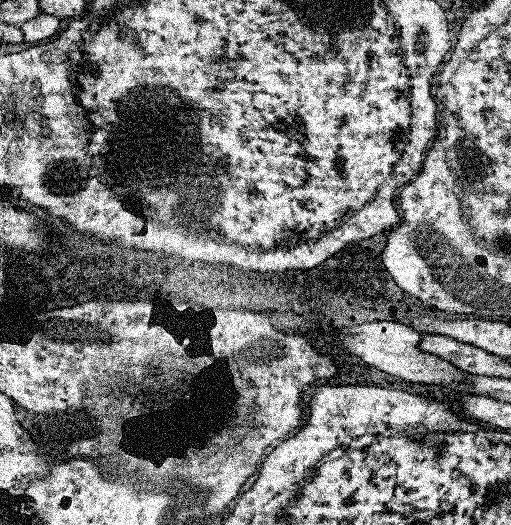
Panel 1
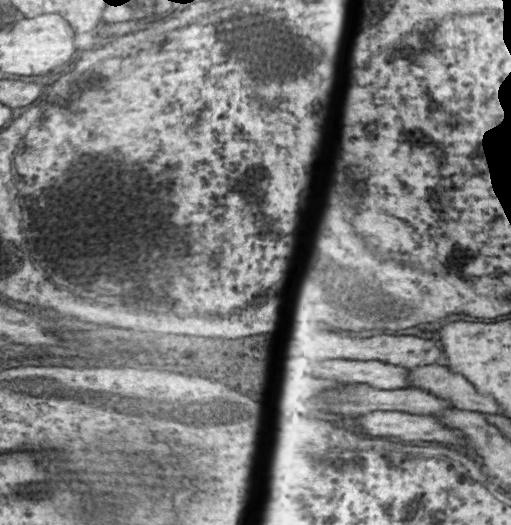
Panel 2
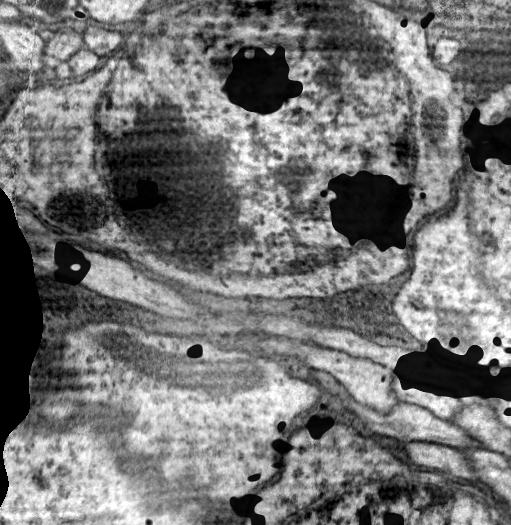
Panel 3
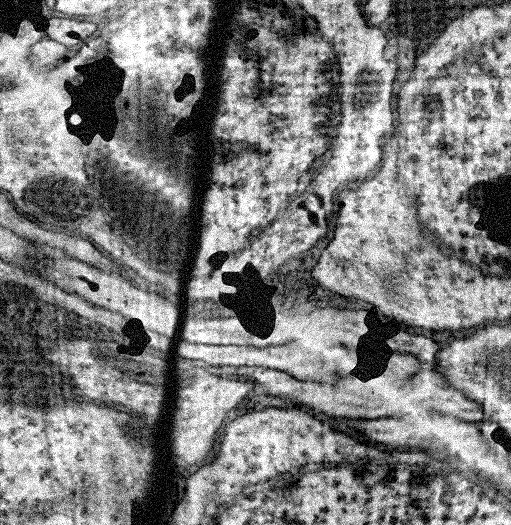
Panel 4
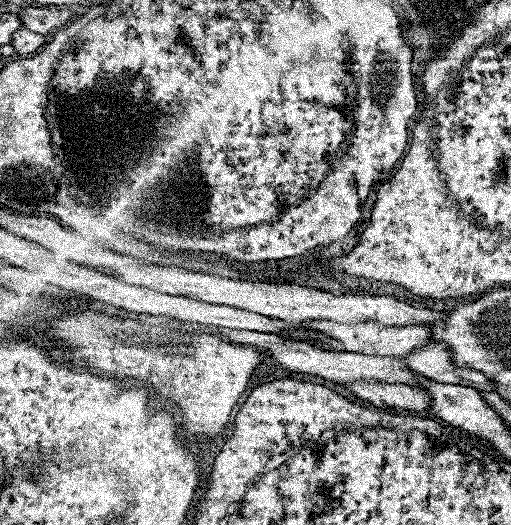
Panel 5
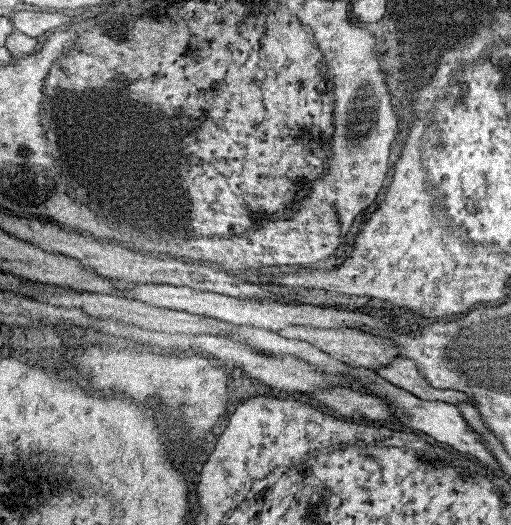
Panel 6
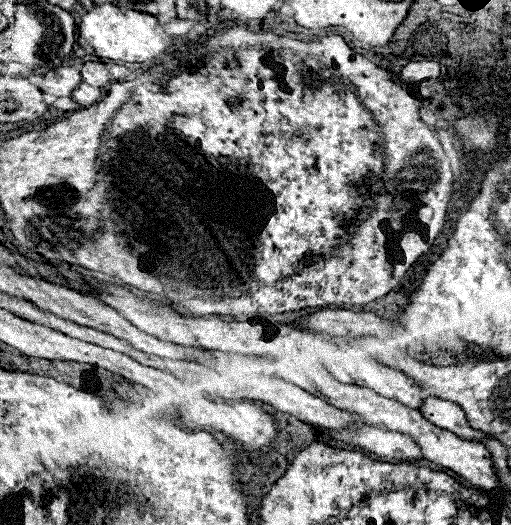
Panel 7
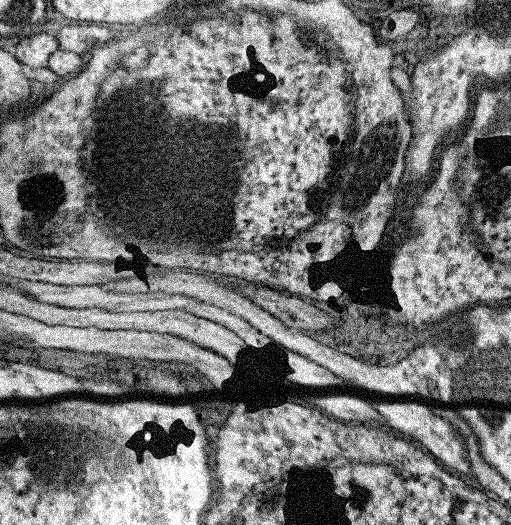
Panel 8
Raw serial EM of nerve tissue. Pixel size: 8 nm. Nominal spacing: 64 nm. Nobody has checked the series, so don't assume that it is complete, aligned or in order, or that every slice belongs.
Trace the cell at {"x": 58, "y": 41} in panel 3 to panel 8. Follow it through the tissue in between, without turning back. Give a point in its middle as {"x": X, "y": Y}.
{"x": 35, "y": 51}

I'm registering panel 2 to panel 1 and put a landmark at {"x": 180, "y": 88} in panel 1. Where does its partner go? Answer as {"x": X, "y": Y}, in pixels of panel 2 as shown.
{"x": 136, "y": 168}

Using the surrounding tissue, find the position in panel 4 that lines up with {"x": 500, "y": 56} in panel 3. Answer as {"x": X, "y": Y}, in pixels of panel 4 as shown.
{"x": 434, "y": 3}

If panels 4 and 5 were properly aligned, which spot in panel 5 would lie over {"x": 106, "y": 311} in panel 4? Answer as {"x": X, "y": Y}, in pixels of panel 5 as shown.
{"x": 85, "y": 275}

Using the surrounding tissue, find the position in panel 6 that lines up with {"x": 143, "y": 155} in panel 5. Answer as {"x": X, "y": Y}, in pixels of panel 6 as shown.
{"x": 134, "y": 153}

